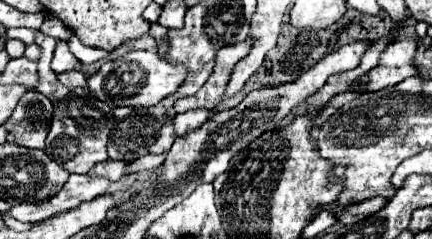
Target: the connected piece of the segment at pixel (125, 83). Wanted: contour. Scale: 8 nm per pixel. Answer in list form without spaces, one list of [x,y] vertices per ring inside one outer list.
[[[155,49],[149,51],[131,51],[115,61],[103,63],[91,77],[87,77],[87,89],[95,99],[107,103],[109,107],[149,107],[175,93],[177,87],[185,81],[187,69],[183,65],[171,65],[165,57],[159,57]]]

